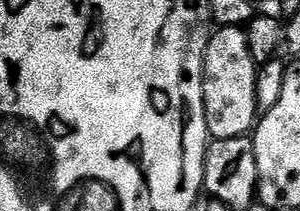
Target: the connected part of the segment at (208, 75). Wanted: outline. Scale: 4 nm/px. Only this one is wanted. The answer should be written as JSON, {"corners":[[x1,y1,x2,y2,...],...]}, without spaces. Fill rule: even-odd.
{"corners":[[221,27,212,34,203,58,203,100,207,133,212,140,247,137,260,118,257,105,259,67,249,53,247,32,242,27]]}

